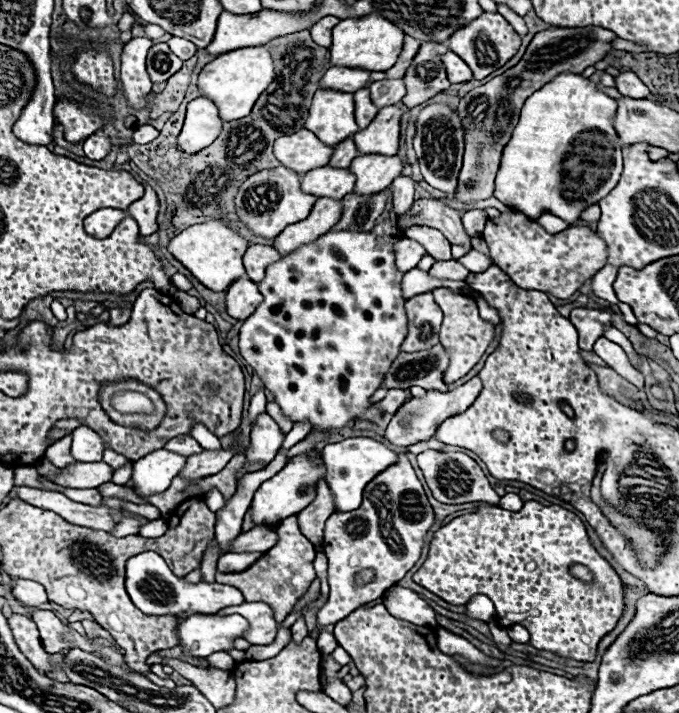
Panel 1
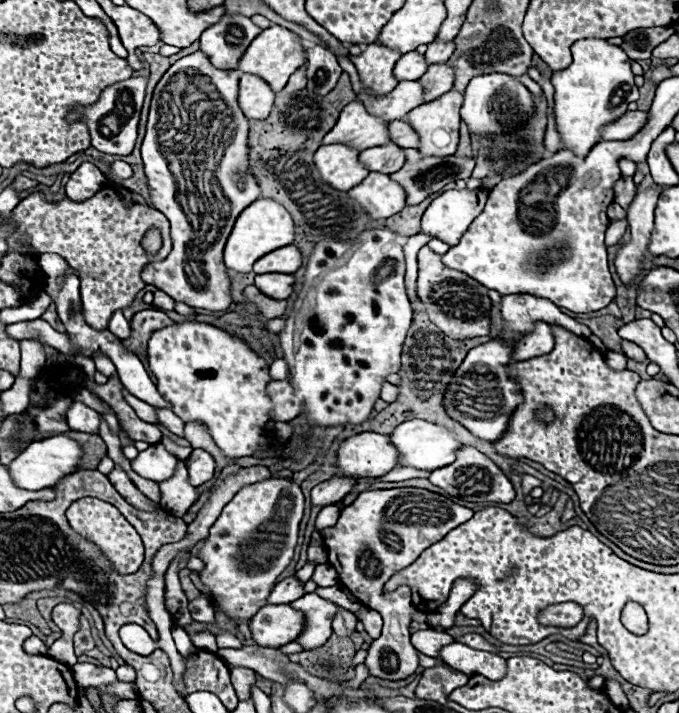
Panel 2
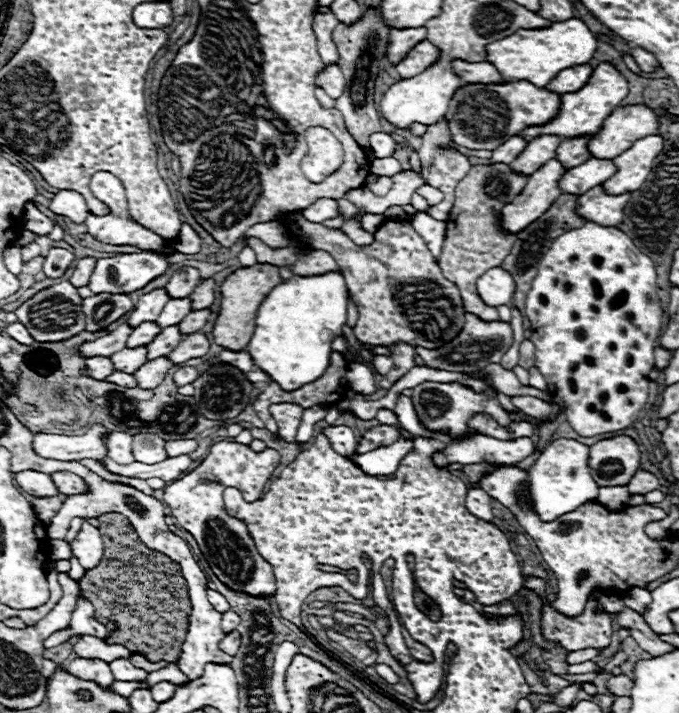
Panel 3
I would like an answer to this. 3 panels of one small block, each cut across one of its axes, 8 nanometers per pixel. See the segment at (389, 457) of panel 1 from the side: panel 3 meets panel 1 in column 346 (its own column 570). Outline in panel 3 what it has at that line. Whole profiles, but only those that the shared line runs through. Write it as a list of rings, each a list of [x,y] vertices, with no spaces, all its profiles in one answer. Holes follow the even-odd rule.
[[[558,438],[550,442],[530,468],[530,496],[534,510],[542,520],[558,518],[570,510],[576,510],[582,502],[598,496],[598,484],[590,476],[588,466],[590,446],[580,444],[572,438]]]

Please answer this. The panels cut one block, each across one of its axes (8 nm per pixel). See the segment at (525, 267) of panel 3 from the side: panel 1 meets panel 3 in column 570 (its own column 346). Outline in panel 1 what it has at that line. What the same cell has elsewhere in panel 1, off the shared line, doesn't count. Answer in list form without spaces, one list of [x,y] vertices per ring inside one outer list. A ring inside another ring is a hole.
[[[392,188],[378,194],[346,194],[346,198],[342,198],[342,218],[332,230],[372,230],[376,218],[386,210],[390,194]]]

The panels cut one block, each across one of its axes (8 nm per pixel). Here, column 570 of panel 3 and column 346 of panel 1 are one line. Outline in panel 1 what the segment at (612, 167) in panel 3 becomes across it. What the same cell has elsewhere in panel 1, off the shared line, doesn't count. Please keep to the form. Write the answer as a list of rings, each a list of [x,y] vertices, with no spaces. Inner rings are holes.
[[[322,166],[302,176],[302,190],[306,194],[314,194],[320,198],[326,196],[326,198],[342,200],[346,194],[354,190],[354,184],[356,184],[356,176],[348,168]]]

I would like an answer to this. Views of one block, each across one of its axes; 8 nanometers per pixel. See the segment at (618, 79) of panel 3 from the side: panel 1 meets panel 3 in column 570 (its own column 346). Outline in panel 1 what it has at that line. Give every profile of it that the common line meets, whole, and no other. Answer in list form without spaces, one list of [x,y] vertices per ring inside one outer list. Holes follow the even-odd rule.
[[[320,88],[314,94],[310,116],[304,128],[312,130],[330,146],[354,136],[360,130],[354,122],[354,94]]]

